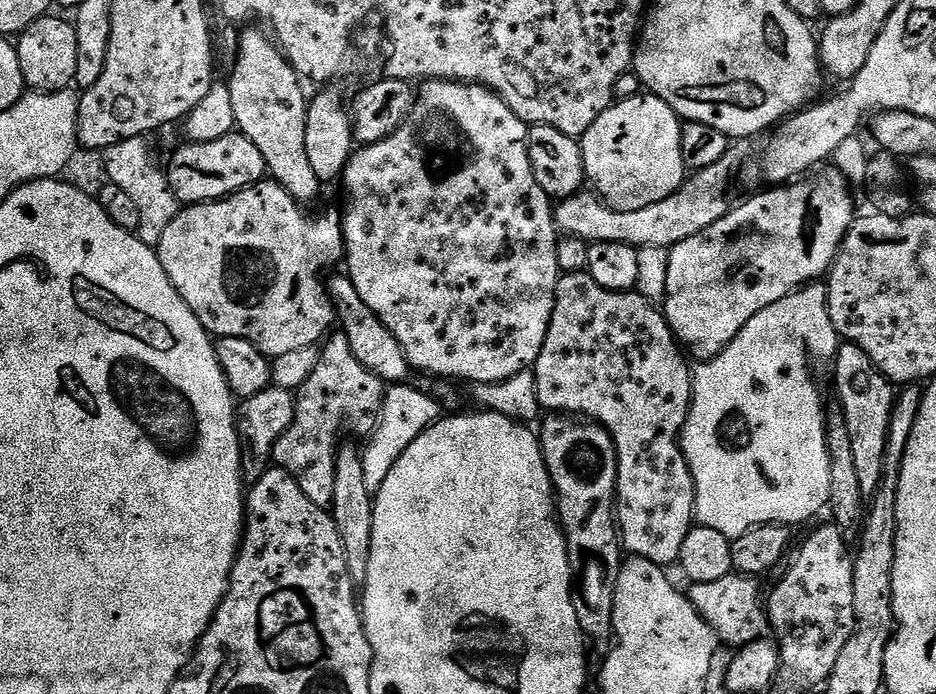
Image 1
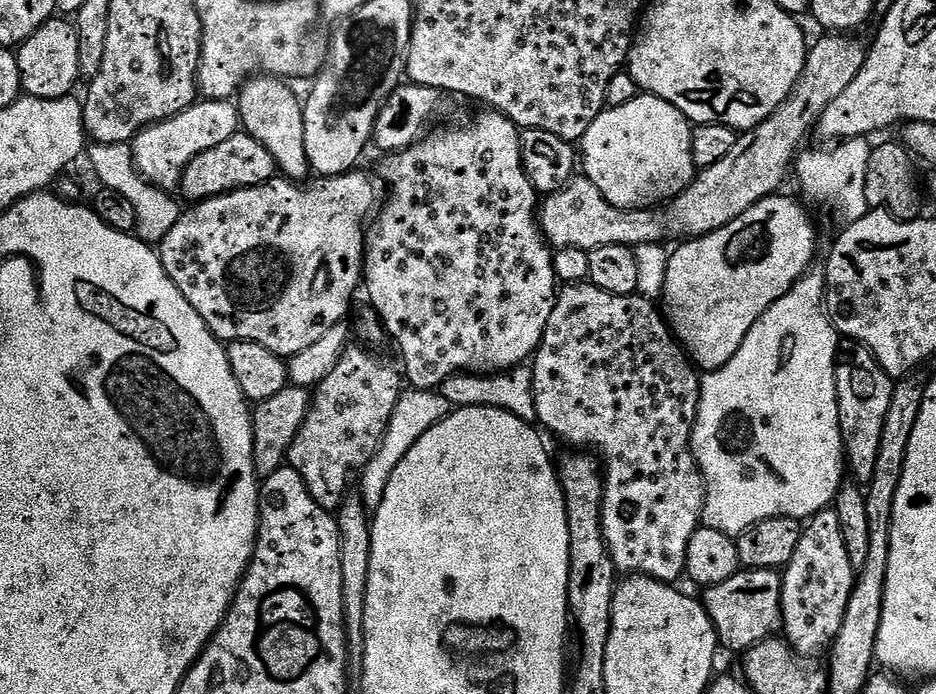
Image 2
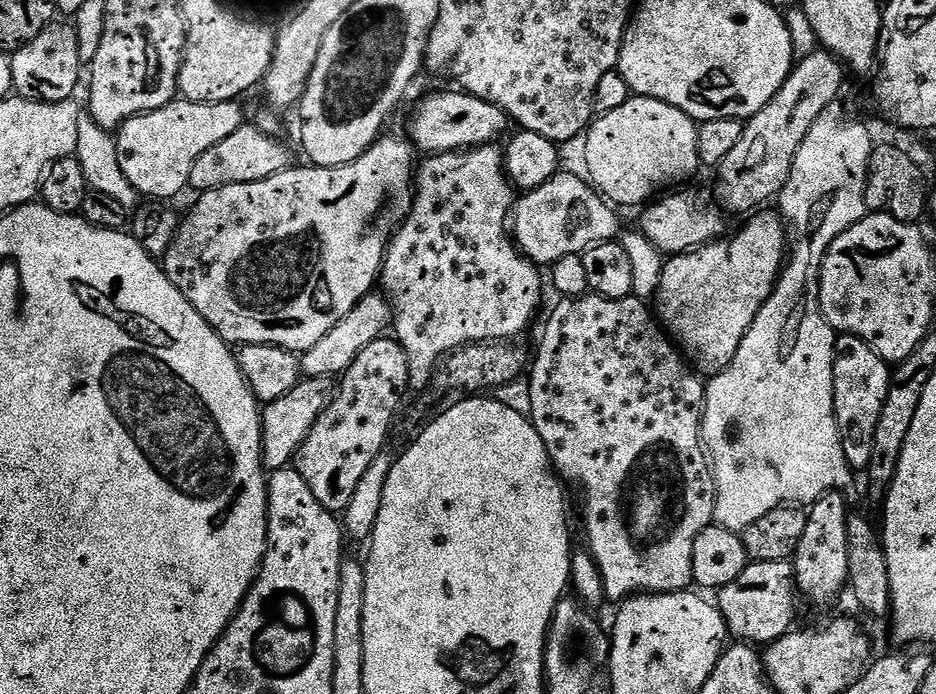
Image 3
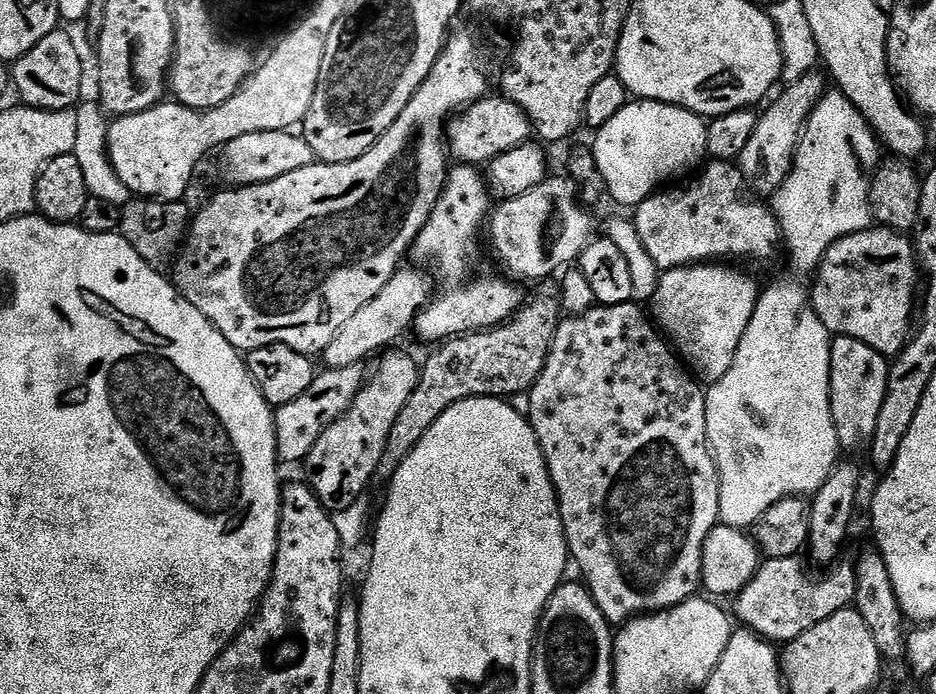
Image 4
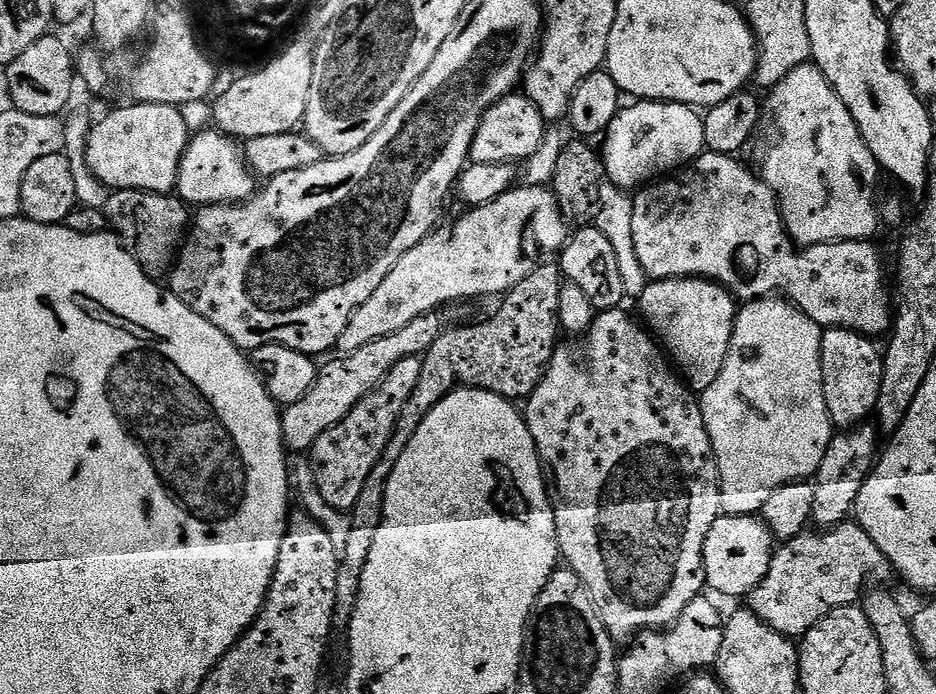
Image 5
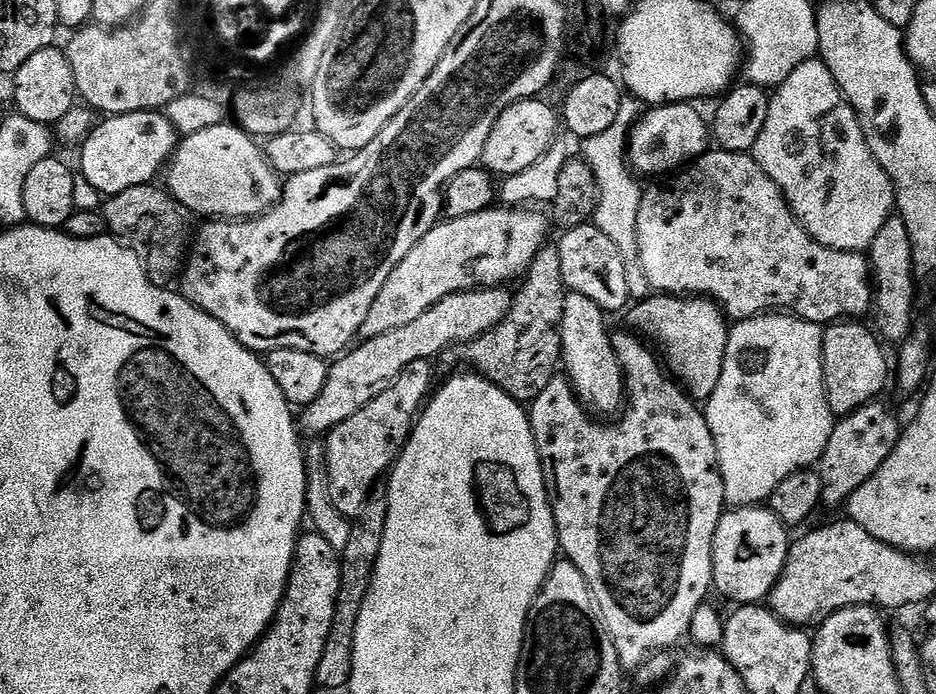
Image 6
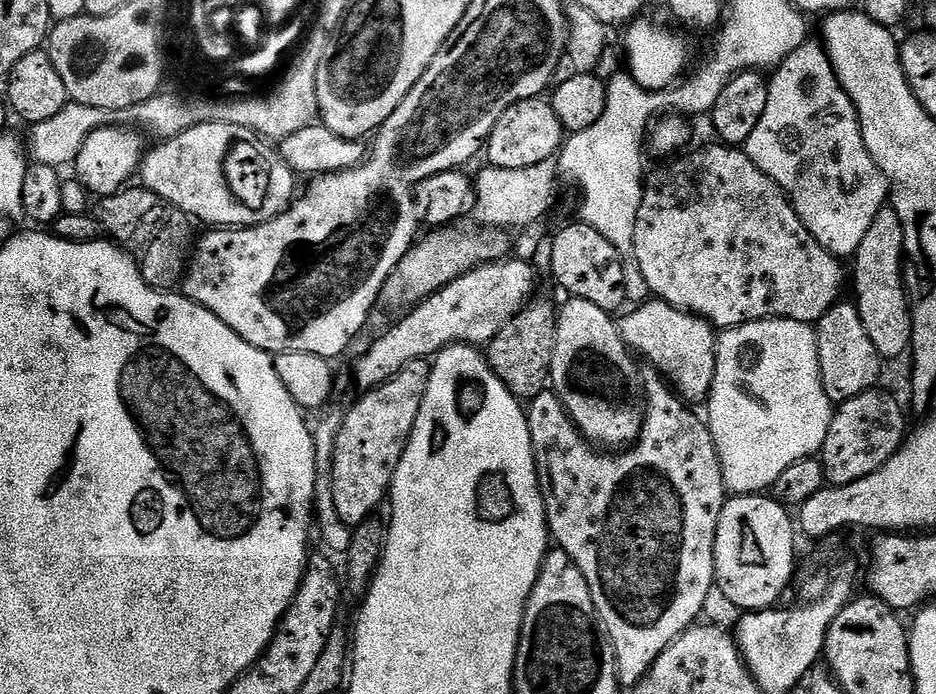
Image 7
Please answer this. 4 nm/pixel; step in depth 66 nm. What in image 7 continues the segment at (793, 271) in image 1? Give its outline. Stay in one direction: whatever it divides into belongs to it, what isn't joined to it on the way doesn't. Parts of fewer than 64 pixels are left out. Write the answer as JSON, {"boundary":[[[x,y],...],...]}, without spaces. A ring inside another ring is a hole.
{"boundary":[[[649,298],[633,308],[636,308],[633,312],[625,311],[619,317],[622,339],[637,357],[648,359],[647,363],[664,377],[685,404],[703,405],[714,386],[717,329],[702,317],[683,312],[664,300]]]}

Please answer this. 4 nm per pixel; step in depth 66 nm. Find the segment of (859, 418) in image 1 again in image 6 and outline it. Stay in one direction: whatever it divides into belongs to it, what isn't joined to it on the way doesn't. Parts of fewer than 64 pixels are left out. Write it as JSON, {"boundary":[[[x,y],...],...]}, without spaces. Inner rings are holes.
{"boundary":[[[852,318],[824,328],[822,370],[826,402],[833,417],[849,416],[854,410],[873,403],[879,397],[876,395],[890,384],[890,360],[884,357],[885,345],[869,325],[868,328],[864,322]]]}

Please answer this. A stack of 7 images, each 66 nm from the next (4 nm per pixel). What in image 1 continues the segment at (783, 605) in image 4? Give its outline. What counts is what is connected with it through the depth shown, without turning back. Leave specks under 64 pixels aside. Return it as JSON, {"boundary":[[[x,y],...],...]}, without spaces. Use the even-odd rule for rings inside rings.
{"boundary":[[[733,574],[718,578],[718,582],[692,584],[686,595],[715,635],[737,649],[755,640],[765,639],[770,632],[766,600],[764,596],[760,597],[760,588],[756,584],[759,583],[753,577]]]}

